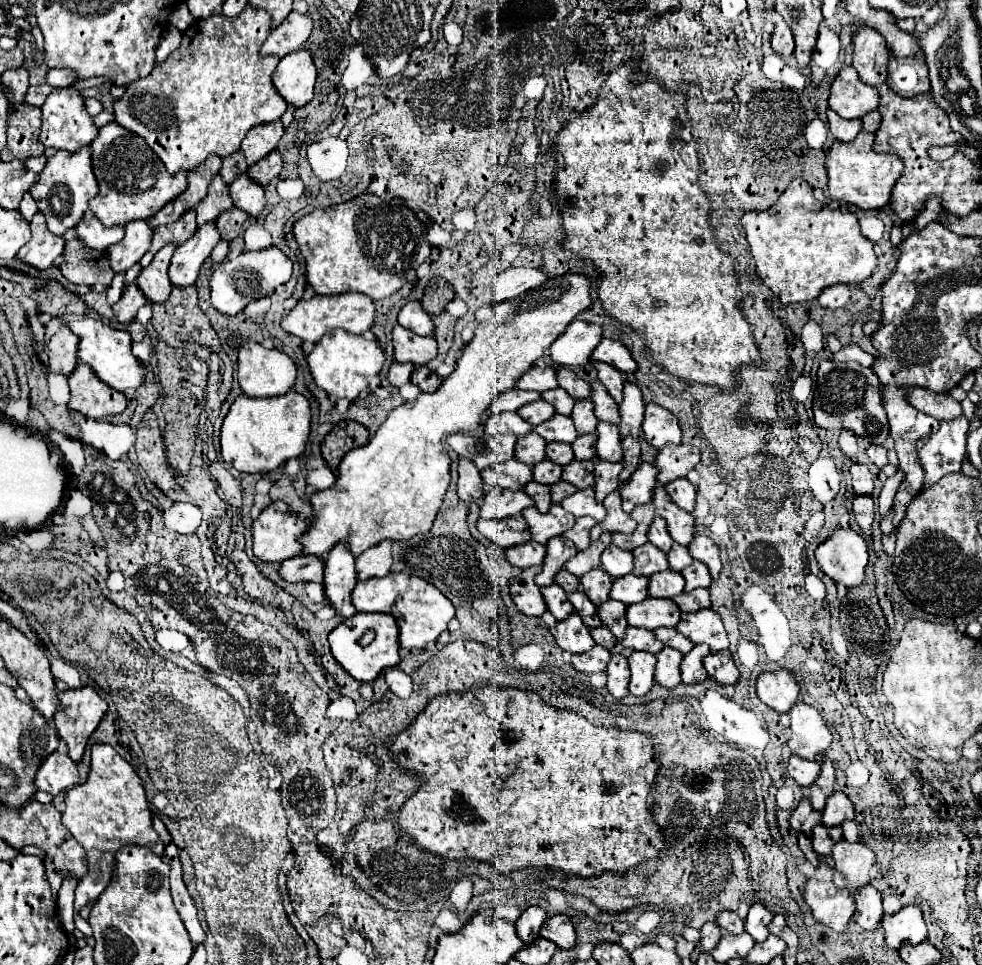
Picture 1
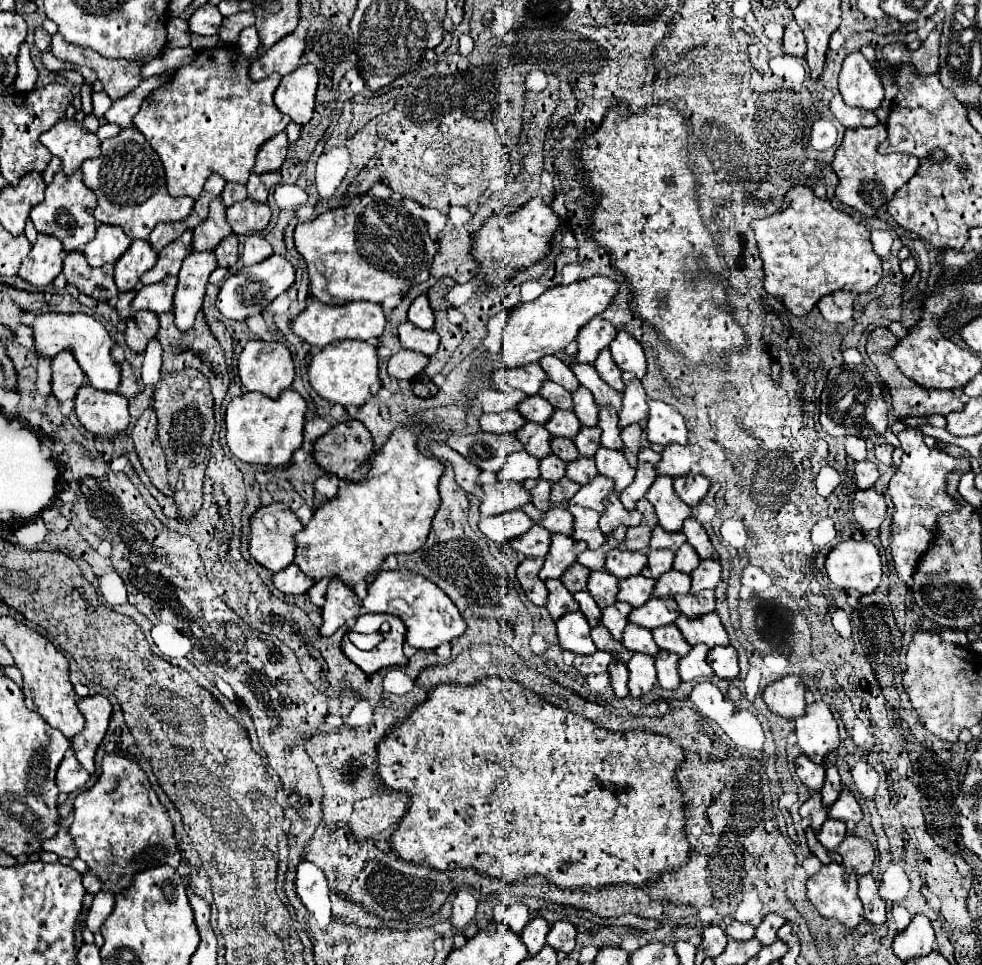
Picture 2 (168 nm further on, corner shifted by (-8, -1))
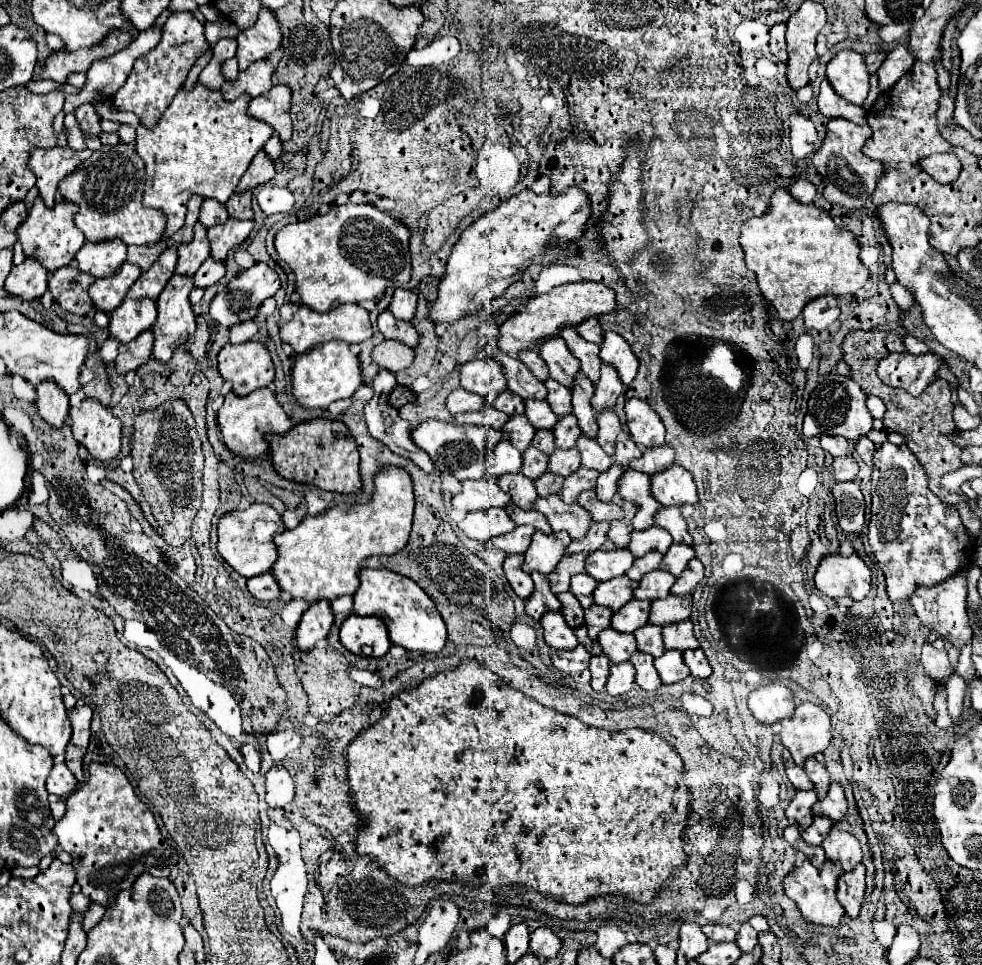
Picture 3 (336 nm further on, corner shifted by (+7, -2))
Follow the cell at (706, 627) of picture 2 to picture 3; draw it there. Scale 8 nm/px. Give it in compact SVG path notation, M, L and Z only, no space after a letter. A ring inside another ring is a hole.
M682 620L680 624L668 624L662 628L664 634L664 646L668 650L690 650L690 648L700 648L698 638L694 636L694 622Z

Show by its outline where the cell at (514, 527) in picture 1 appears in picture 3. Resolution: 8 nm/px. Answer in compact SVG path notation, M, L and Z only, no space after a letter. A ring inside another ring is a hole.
M488 508L480 512L468 512L464 520L458 524L458 528L480 542L488 542L494 536L506 534L514 528L516 524L510 520L504 508Z

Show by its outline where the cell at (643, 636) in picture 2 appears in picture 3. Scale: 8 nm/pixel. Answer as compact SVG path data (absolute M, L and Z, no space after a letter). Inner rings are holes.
M606 628L604 632L600 632L598 634L598 642L600 642L604 654L614 664L630 660L630 656L636 652L634 634L622 634L622 632L616 632L614 628Z

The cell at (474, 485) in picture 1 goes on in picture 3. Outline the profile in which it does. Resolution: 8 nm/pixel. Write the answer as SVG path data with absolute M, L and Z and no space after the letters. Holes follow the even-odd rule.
M380 370L380 372L376 374L376 378L374 378L374 384L372 384L374 398L372 398L372 400L366 404L366 408L364 408L368 430L370 430L370 434L372 434L376 440L384 442L394 454L400 454L400 456L404 456L404 458L410 458L416 466L420 466L420 468L426 470L426 472L436 472L436 466L432 464L432 458L430 458L422 448L416 448L416 444L414 444L414 440L412 440L412 434L410 434L410 432L412 432L412 424L410 424L408 420L400 418L400 412L390 406L388 396L390 396L390 392L392 392L394 388L396 388L396 378L394 378L394 374L392 374L392 372L386 372L386 370Z

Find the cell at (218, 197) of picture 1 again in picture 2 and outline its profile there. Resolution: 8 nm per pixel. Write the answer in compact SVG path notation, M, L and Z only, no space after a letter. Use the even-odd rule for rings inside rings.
M213 199L207 223L193 231L193 251L213 251L227 235L231 235L231 229L225 221L225 207L221 199Z

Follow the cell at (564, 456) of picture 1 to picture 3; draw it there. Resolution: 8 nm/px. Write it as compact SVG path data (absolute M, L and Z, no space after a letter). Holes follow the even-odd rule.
M538 430L538 432L536 432L536 436L534 436L534 440L532 440L532 446L534 446L534 448L538 448L540 452L544 452L546 456L550 456L550 454L556 450L552 432L548 432L548 430Z

